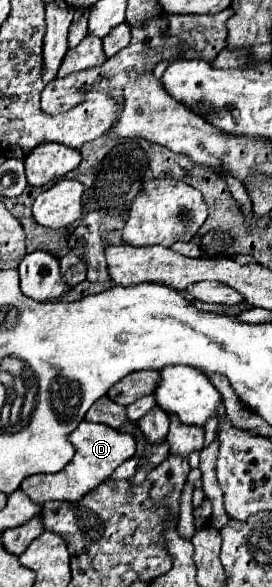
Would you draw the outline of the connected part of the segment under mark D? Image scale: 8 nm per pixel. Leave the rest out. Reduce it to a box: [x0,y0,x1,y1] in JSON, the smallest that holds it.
[20,421,136,503]

